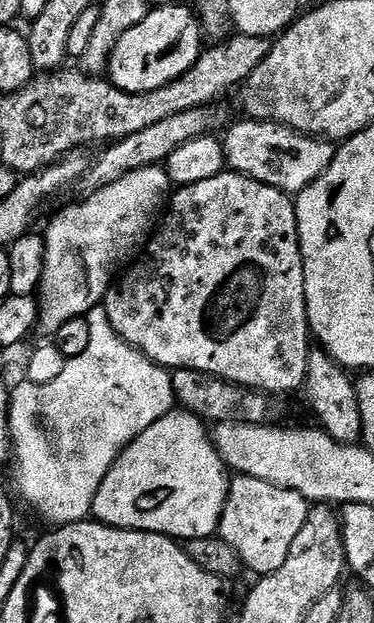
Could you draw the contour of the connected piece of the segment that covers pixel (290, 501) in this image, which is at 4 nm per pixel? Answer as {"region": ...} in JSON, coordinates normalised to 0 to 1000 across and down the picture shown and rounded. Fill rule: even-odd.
{"region":[[[628,762],[615,775],[615,798],[594,827],[588,865],[610,870],[642,889],[660,913],[687,921],[749,915],[791,870],[802,851],[829,828],[834,809],[767,783],[695,774],[695,767]]]}

